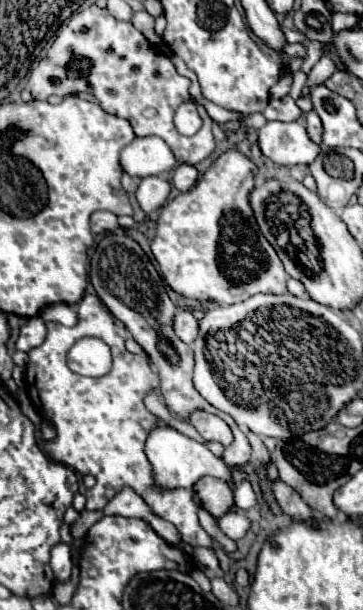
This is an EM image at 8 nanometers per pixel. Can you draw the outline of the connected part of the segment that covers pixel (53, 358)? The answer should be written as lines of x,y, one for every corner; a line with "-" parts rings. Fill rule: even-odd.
84,295
82,297
82,301
78,303
78,319
80,321
74,327
64,327
60,323
46,323
46,339
42,341
42,345
28,351
28,365
26,365
26,373
24,373
26,391
32,399
34,409
46,421
50,421
50,425
58,433
58,437
54,441
44,443
44,451
56,463
62,463
62,465
66,465
66,467
70,467
70,469
74,469
82,475
94,475
96,477
96,485
86,491
86,509
88,511
92,511
92,509
102,511
104,505
116,493
120,493
124,487
130,487
130,489
136,491
136,495
140,495
146,501
146,505
154,511
154,515
162,517
164,521
170,521
180,531
184,543
188,543
188,545
212,545
212,537
198,523
198,507
200,505
194,501
192,489
160,489
154,483
154,469
152,469
152,465
150,465
150,461
144,453
144,443
146,443
146,437
150,435
152,429
168,425
168,423
162,421
160,417
152,415
144,405
144,397
152,389
158,389
158,385
160,385
158,375
150,367
150,361
146,359
146,355
132,355
132,353
126,351
124,337
116,333
112,313
106,309
106,305
102,305
102,301
96,295
-
82,337
102,339
112,349
114,367
104,377
98,377
98,379
96,377
82,377
82,375
68,369
66,353

